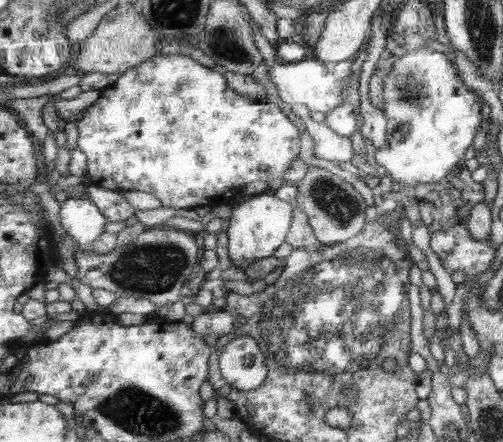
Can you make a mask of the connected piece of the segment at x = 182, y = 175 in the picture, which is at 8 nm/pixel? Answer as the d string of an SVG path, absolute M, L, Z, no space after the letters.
M157 54L153 58L141 62L141 64L129 69L116 79L116 82L107 85L97 100L88 108L82 111L81 118L77 119L75 125L78 129L78 148L87 155L87 169L85 176L91 183L116 192L124 191L144 191L153 193L165 207L173 207L177 209L195 209L201 206L216 206L232 203L233 199L241 195L243 185L257 181L269 181L269 179L277 179L283 177L283 173L289 169L289 163L295 160L299 155L299 127L275 102L267 103L265 101L257 101L249 99L241 93L237 93L227 85L227 79L214 71L212 68L201 65L199 61L195 61L188 56L179 54L163 55Z

